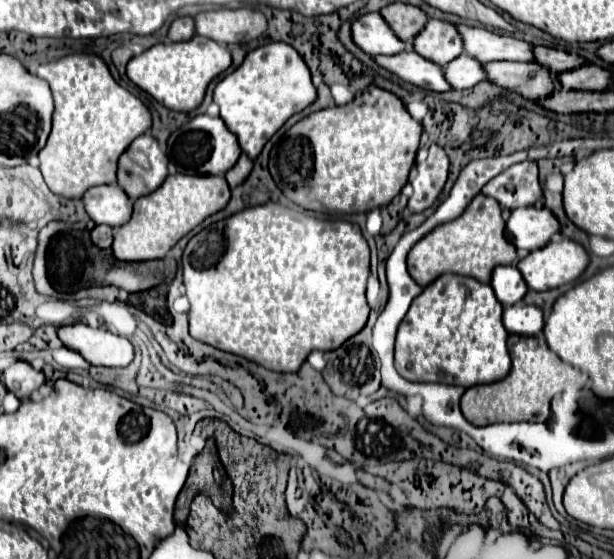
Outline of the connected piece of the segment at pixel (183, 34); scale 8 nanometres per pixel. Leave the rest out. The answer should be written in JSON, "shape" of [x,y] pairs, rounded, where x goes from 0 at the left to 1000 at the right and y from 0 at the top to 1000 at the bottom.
{"shape":[[[296,29],[287,32],[274,54],[274,72],[277,75],[296,75],[296,72],[309,72],[316,64],[316,39],[309,29]]]}

